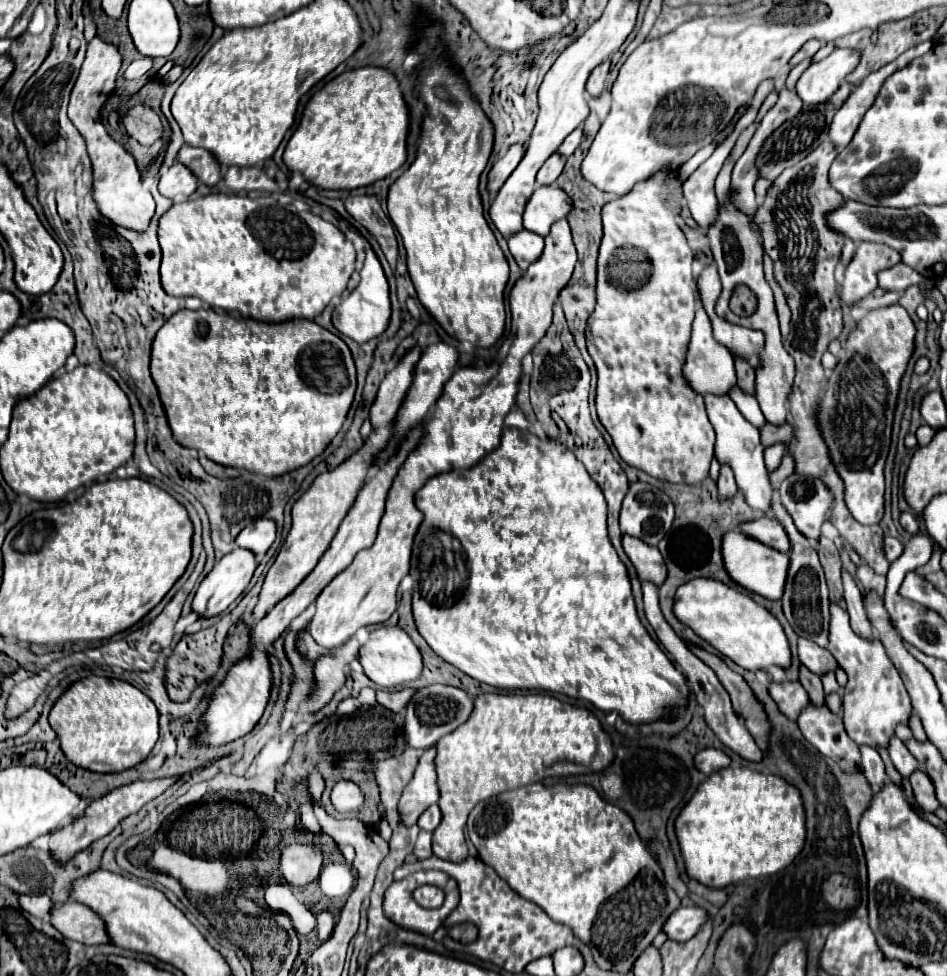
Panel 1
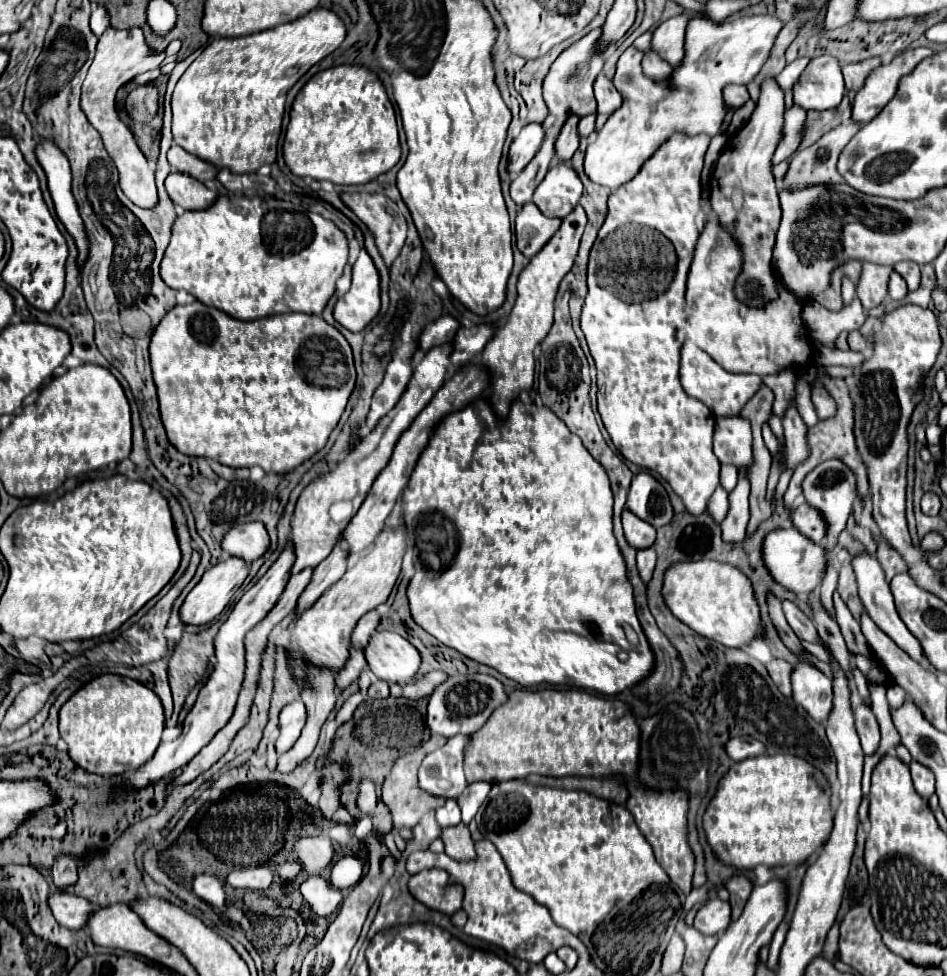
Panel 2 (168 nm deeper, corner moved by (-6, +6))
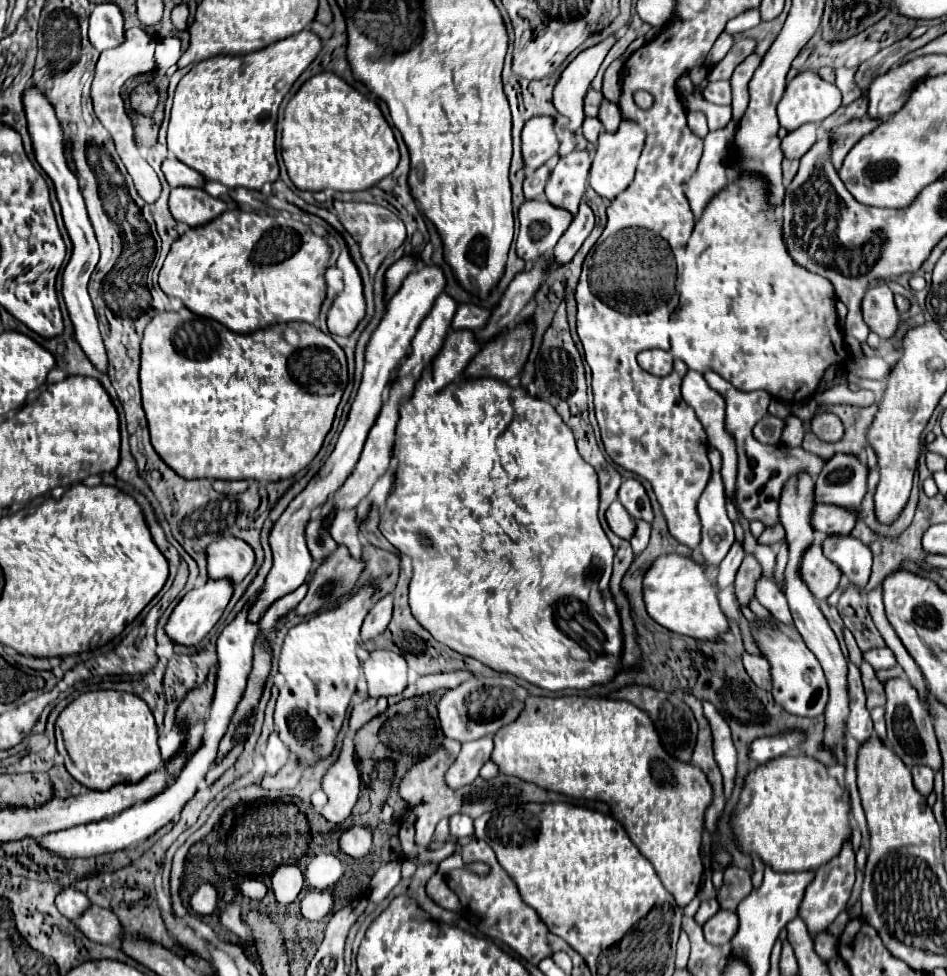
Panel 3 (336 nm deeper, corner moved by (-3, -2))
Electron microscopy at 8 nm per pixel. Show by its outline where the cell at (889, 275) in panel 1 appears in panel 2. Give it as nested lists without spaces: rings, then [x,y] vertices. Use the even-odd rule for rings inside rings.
[[[892,272],[892,274],[890,274],[888,294],[890,294],[890,298],[892,298],[892,300],[904,300],[904,298],[906,298],[906,294],[908,294],[906,282],[904,282],[904,278],[902,278],[898,272]]]

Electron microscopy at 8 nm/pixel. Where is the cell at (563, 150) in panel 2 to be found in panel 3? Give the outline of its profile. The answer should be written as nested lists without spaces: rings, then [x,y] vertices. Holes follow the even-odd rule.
[[[617,34],[607,36],[599,44],[581,50],[561,72],[555,88],[553,88],[553,104],[561,116],[565,116],[567,130],[577,132],[583,124],[583,92],[587,92],[589,84],[593,82],[599,66],[603,64],[607,52],[617,42]]]

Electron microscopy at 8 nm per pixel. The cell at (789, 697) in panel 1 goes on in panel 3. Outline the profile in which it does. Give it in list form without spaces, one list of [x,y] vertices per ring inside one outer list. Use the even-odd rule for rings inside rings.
[[[743,654],[743,664],[745,664],[749,676],[755,680],[755,684],[759,684],[759,688],[771,690],[771,666],[765,658]]]

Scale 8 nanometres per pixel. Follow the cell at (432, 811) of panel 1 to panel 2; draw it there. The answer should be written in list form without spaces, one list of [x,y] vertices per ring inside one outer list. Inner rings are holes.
[[[448,800],[442,808],[438,808],[436,810],[436,818],[438,818],[438,824],[442,828],[458,826],[462,822],[462,816],[460,816],[460,808],[458,808],[456,800]]]

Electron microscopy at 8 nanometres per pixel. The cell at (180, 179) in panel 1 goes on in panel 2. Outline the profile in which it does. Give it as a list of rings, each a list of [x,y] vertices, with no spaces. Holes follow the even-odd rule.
[[[172,172],[166,178],[166,190],[172,202],[184,210],[204,210],[218,198],[218,192],[208,190],[200,180],[194,180],[192,176],[180,172]]]

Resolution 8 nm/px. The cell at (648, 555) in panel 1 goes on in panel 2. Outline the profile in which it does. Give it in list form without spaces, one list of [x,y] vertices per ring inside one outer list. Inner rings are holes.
[[[628,508],[622,510],[622,524],[624,524],[624,536],[634,548],[648,548],[656,540],[654,526],[634,516]]]

